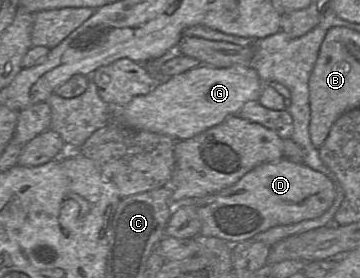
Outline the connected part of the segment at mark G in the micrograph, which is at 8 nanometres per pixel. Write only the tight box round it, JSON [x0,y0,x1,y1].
[109,65,264,140]

